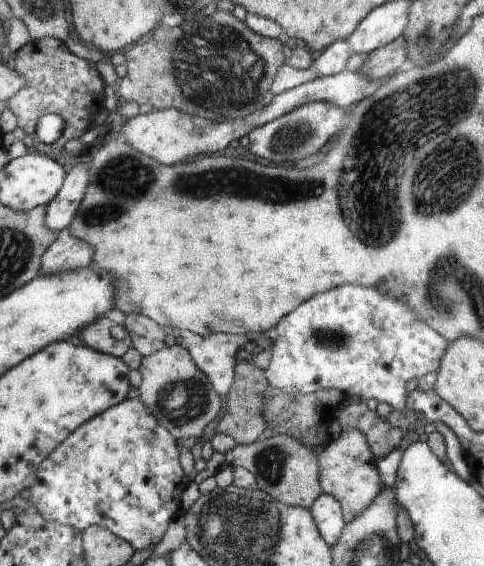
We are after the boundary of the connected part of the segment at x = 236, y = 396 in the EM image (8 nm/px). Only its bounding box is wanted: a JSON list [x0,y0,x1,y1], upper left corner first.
[216,347,269,445]

